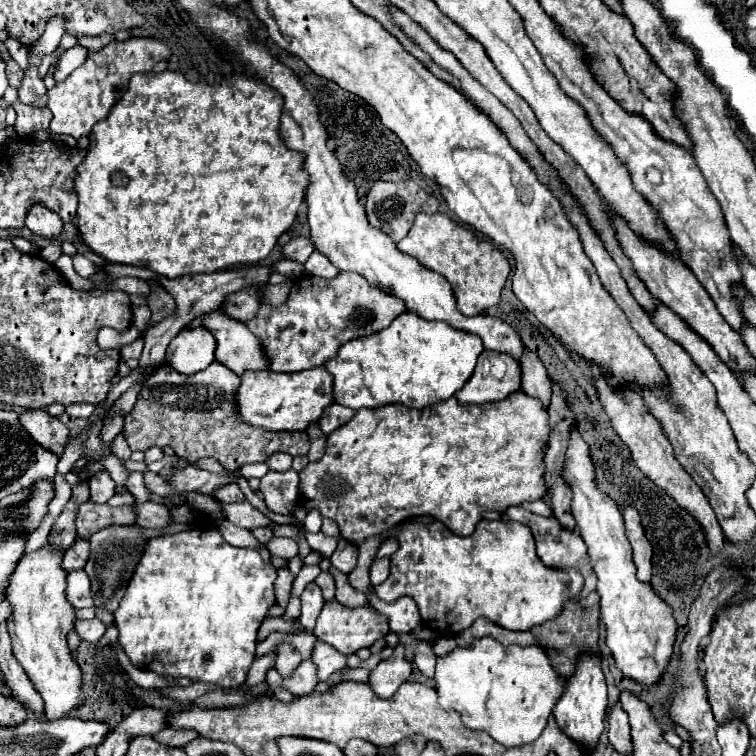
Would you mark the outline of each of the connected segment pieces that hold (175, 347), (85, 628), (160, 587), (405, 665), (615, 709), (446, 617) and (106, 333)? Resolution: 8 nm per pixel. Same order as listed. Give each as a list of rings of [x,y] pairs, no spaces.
[[[184,328],[166,350],[166,364],[182,374],[194,374],[214,360],[216,340],[206,328]]]
[[[94,618],[94,620],[76,620],[74,622],[74,632],[86,642],[98,642],[104,636],[106,626],[98,618]]]
[[[204,516],[204,526],[202,526],[202,520],[194,520],[192,528],[190,530],[184,530],[184,532],[176,532],[172,536],[158,536],[158,538],[150,538],[144,546],[144,552],[142,552],[142,558],[128,582],[128,588],[126,588],[126,594],[118,606],[118,610],[114,612],[114,624],[120,632],[118,636],[118,644],[124,648],[124,652],[128,654],[128,658],[132,660],[134,666],[138,668],[146,668],[150,666],[150,662],[158,660],[158,662],[164,662],[164,664],[174,664],[170,666],[172,676],[186,676],[186,678],[192,678],[192,680],[198,680],[198,682],[212,682],[212,684],[218,684],[218,686],[240,686],[244,684],[246,680],[246,672],[254,660],[254,650],[256,650],[256,630],[260,628],[262,620],[266,618],[268,614],[268,608],[276,602],[274,598],[274,580],[276,580],[276,568],[272,564],[266,564],[260,554],[254,550],[254,548],[236,548],[236,546],[230,546],[228,542],[224,542],[220,530],[216,524],[212,524],[210,518]]]
[[[396,646],[394,654],[386,660],[382,660],[368,678],[370,688],[382,696],[382,698],[390,698],[394,696],[394,692],[408,680],[412,672],[412,664],[404,658],[404,648]]]
[[[616,702],[608,710],[608,740],[620,754],[632,752],[632,740],[630,740],[630,726],[628,726],[628,714],[622,710],[620,702]]]
[[[408,518],[398,526],[398,530],[398,534],[392,530],[392,538],[396,538],[400,546],[390,556],[390,576],[384,584],[376,586],[378,598],[384,602],[394,602],[400,596],[414,598],[414,602],[418,602],[422,620],[432,630],[446,628],[450,634],[458,634],[480,616],[508,630],[530,630],[532,626],[556,616],[568,598],[580,592],[580,572],[556,572],[544,566],[536,556],[534,538],[526,524],[482,520],[472,536],[462,538],[452,534],[440,520],[424,524],[418,518]]]
[[[130,326],[126,332],[118,332],[114,328],[102,328],[98,332],[98,346],[108,348],[108,350],[112,350],[112,348],[120,350],[126,344],[132,344],[138,338],[140,338],[140,330],[136,330],[134,326]]]

